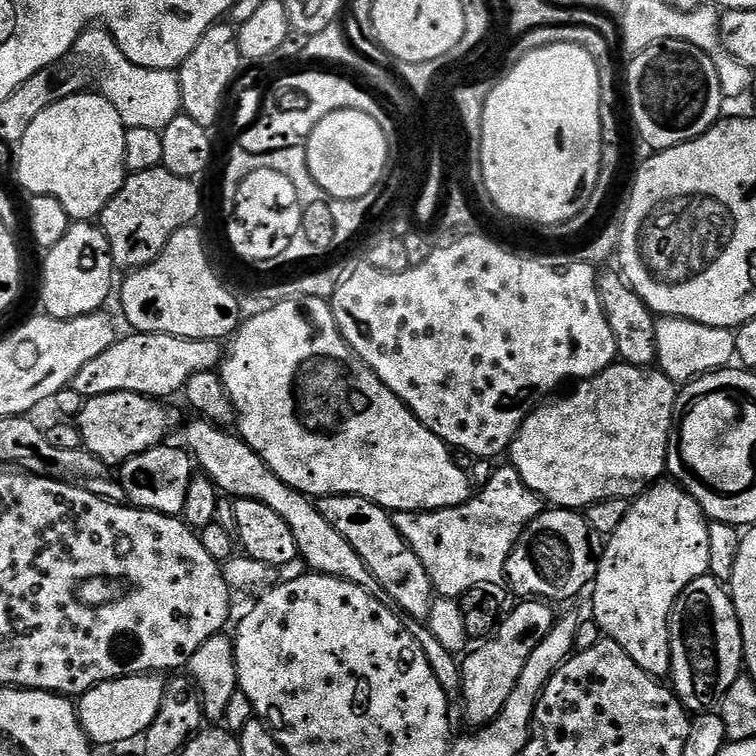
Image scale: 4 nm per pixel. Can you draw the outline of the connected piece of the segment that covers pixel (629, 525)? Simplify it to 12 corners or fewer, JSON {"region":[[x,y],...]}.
{"region":[[664,478],[629,503],[591,619],[642,670],[672,671],[668,619],[709,575],[710,521]]}

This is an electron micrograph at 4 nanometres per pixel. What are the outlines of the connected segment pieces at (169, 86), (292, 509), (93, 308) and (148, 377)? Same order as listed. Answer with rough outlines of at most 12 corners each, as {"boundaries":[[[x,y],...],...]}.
{"boundaries":[[[110,33],[75,51],[104,63],[98,92],[125,129],[163,130],[182,112],[179,75],[143,68]],[[203,418],[183,443],[225,497],[270,506],[313,573],[386,590],[313,497]],[[72,222],[47,249],[43,311],[101,311],[113,295],[104,229]],[[133,331],[74,374],[85,398],[179,393],[218,340]]]}

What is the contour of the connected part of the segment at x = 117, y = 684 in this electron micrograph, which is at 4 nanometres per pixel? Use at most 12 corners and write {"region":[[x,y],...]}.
{"region":[[123,676],[78,700],[93,745],[143,737],[166,684]]}

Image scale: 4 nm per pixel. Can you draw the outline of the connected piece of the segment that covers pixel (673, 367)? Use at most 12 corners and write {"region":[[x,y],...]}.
{"region":[[693,320],[656,321],[659,371],[673,382],[736,360],[736,334]]}

